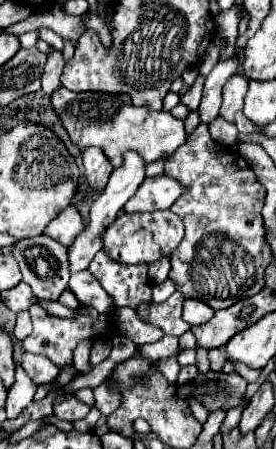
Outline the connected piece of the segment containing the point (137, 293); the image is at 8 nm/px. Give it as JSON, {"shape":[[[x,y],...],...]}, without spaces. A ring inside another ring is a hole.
{"shape":[[[98,251],[88,267],[100,285],[114,297],[118,307],[136,309],[152,299],[152,283],[148,279],[148,265],[124,265],[112,261],[106,251]]]}

